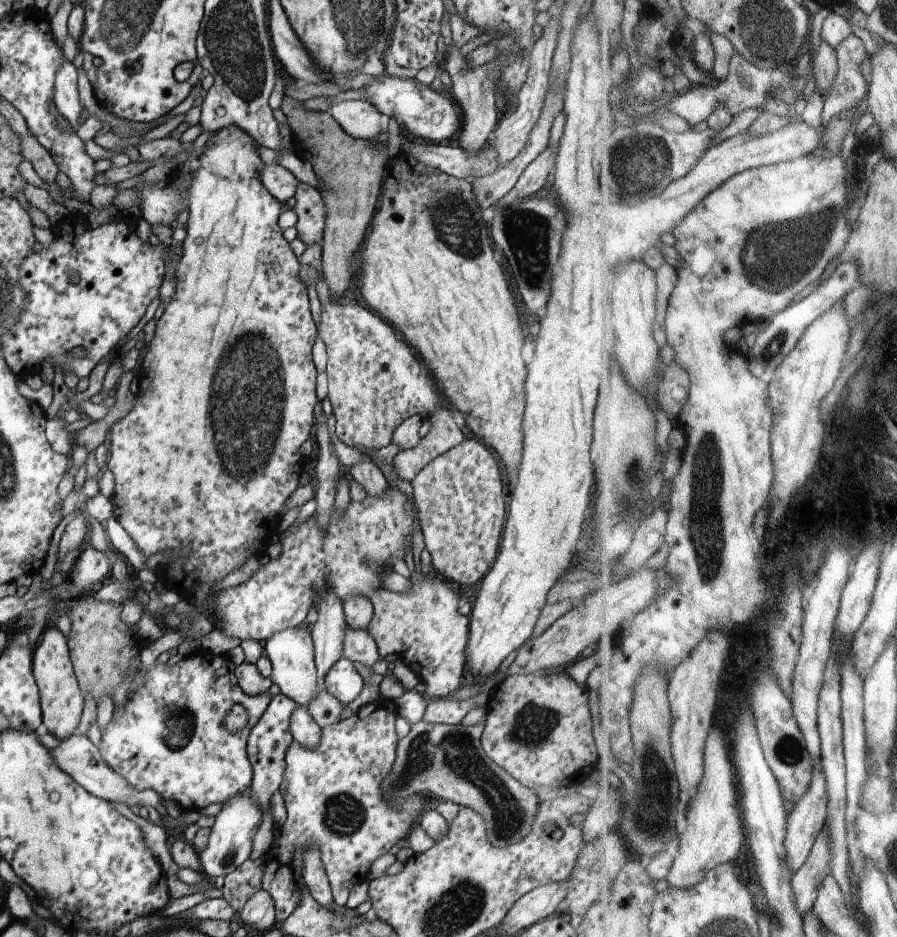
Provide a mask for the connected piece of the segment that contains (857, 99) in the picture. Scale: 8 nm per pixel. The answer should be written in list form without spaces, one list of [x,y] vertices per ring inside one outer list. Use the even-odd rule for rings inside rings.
[[[852,35],[839,48],[840,76],[834,90],[828,94],[822,122],[828,125],[834,117],[846,110],[857,108],[871,94],[870,80],[862,66],[870,57],[866,42]]]

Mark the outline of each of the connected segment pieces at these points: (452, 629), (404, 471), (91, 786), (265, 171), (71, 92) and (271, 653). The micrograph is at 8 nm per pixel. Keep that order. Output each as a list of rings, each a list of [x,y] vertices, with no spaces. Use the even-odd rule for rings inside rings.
[[[433,569],[429,573],[416,570],[409,580],[412,588],[404,594],[385,588],[372,592],[369,599],[373,617],[367,631],[376,641],[379,654],[396,652],[404,658],[406,666],[424,683],[423,695],[427,699],[448,697],[461,686],[466,670],[469,617],[458,612],[458,592]]]
[[[438,408],[430,416],[430,430],[410,450],[399,452],[393,460],[393,468],[400,480],[412,482],[414,476],[434,458],[464,442],[464,434],[454,421],[452,410]]]
[[[70,736],[61,744],[50,751],[54,762],[68,774],[72,776],[86,792],[107,800],[108,802],[120,802],[133,809],[137,809],[140,803],[138,795],[140,791],[132,788],[120,774],[116,774],[102,758],[98,748],[86,736]]]
[[[265,164],[258,174],[260,174],[260,182],[264,184],[264,188],[282,204],[294,196],[300,184],[290,170],[286,170],[279,164]]]
[[[62,56],[62,66],[54,76],[54,94],[52,96],[56,109],[75,129],[80,124],[82,104],[78,94],[77,68],[68,59]]]
[[[302,627],[287,628],[274,634],[264,642],[264,654],[271,660],[273,671],[271,678],[278,684],[281,692],[297,704],[310,704],[318,694],[318,672],[316,672],[315,646],[311,632]]]

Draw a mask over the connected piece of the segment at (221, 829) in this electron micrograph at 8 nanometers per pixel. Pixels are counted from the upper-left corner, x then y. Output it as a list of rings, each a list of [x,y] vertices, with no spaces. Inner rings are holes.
[[[251,792],[232,796],[224,802],[220,812],[215,816],[206,850],[199,852],[201,871],[207,878],[218,878],[234,872],[250,858],[254,836],[260,827],[263,817],[258,802],[252,798]]]

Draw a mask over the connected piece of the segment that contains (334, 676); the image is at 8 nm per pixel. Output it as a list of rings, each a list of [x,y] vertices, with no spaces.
[[[342,657],[326,674],[325,684],[326,690],[346,706],[360,696],[364,682],[354,663]]]

